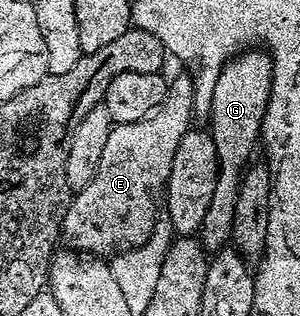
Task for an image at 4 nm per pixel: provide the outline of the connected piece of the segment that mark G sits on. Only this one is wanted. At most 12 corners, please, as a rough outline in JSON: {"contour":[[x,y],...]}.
{"contour":[[262,47],[219,69],[208,132],[220,159],[251,160],[274,60]]}

